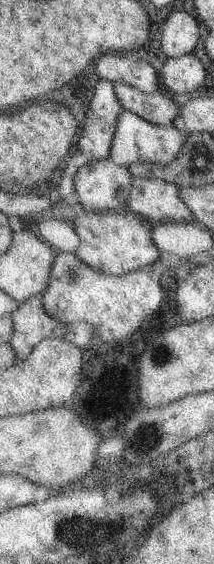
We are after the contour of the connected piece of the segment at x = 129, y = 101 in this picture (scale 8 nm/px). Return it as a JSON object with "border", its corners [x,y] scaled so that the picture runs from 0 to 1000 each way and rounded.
{"border":[[[542,149],[542,163],[593,195],[659,202],[659,207],[757,223],[794,223],[841,204],[836,190],[752,161],[682,167],[668,160],[603,149]]]}

